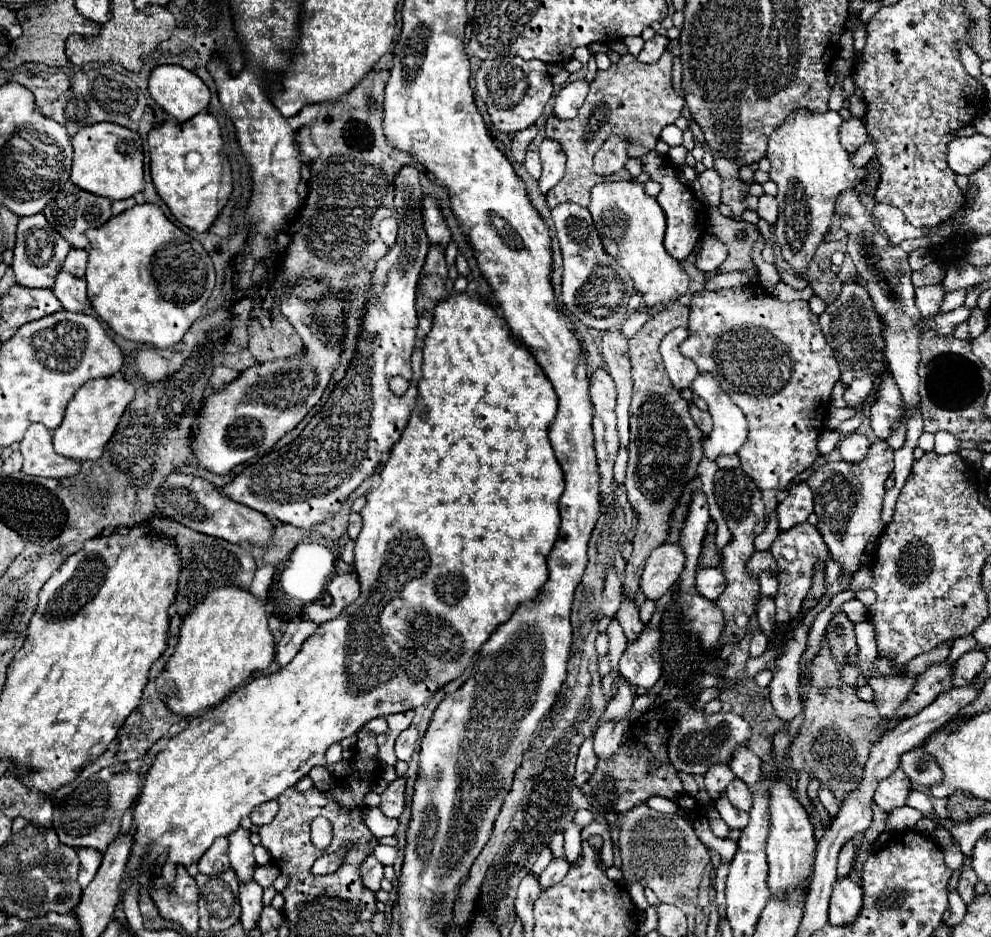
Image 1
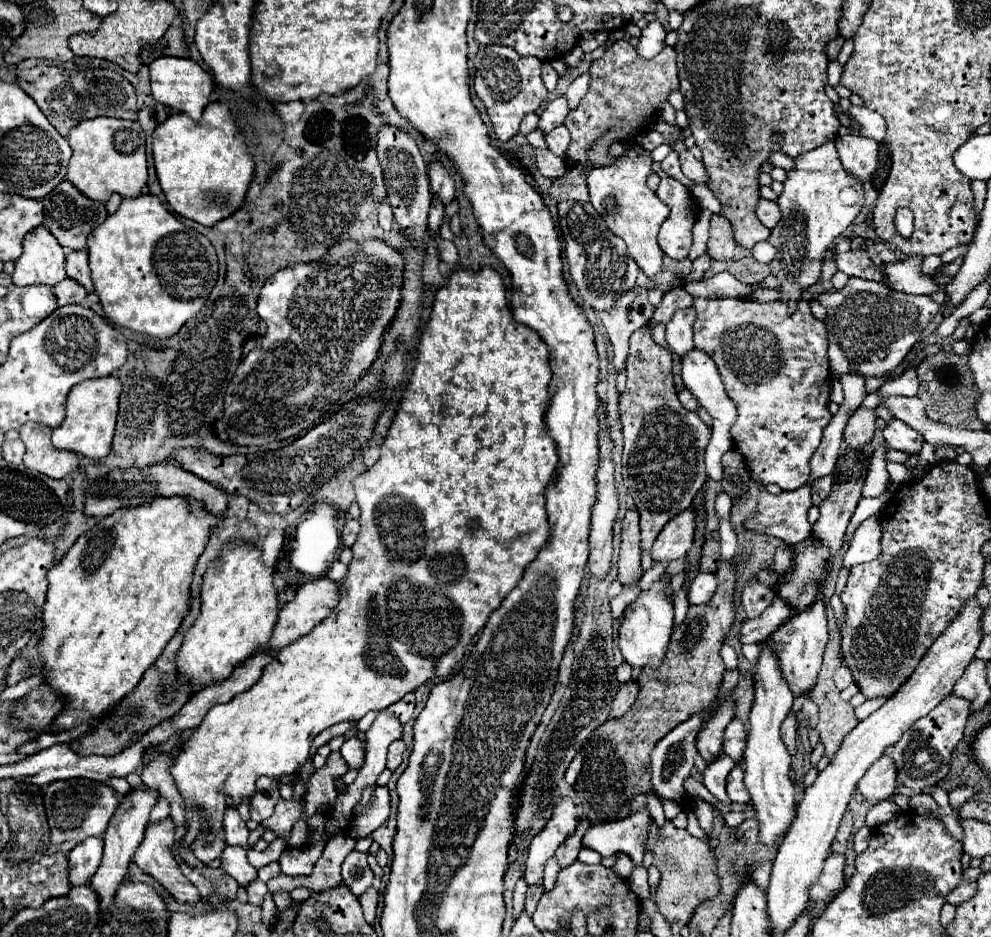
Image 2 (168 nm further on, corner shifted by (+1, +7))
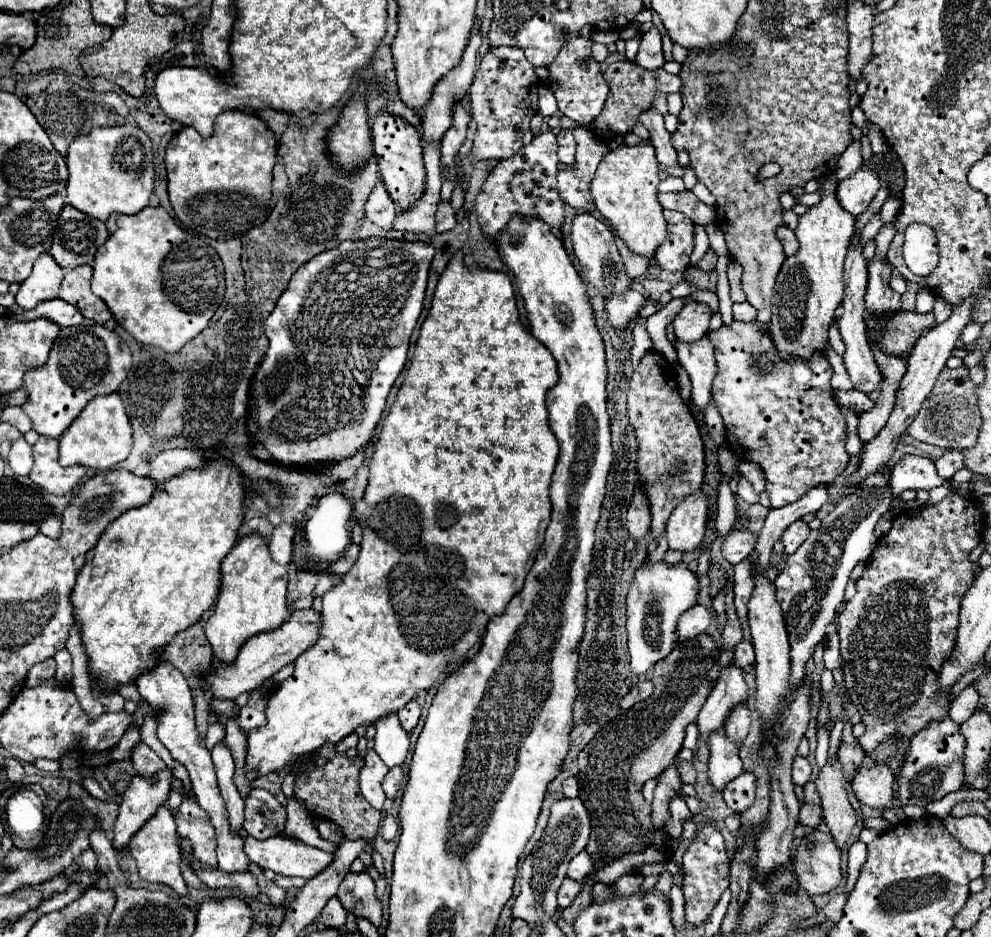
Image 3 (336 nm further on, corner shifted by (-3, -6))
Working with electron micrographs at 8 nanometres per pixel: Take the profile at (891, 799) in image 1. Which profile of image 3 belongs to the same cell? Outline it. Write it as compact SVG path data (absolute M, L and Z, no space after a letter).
M861 766L851 778L851 788L859 802L871 808L889 808L895 800L893 772L883 766Z

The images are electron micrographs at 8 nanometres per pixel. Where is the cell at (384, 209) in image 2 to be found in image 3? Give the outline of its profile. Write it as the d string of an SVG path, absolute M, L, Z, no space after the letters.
M381 176L377 178L377 184L373 188L373 192L367 198L365 204L365 216L367 220L371 220L373 224L381 226L383 230L391 230L393 228L393 218L395 218L395 204L381 180Z

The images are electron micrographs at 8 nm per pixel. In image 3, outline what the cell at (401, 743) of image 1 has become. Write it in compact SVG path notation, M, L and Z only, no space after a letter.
M399 766L391 768L389 774L387 774L385 780L383 780L383 792L385 792L387 798L395 800L397 792L399 792L399 788L401 788L401 780L403 780L403 770L401 770Z

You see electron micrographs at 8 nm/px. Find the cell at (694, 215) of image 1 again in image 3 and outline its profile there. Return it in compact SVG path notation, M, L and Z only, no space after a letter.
M665 210L663 214L667 220L667 238L655 250L655 262L663 270L683 272L693 252L693 222L675 210Z

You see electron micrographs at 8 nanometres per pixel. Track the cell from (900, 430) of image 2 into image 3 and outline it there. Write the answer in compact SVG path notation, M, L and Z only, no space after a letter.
M905 456L891 470L891 490L899 496L905 490L931 490L941 486L945 480L935 470L935 464L921 456Z

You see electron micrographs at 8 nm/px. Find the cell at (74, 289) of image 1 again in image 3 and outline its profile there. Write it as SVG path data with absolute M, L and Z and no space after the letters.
M53 298L53 300L47 300L47 302L41 302L37 304L35 308L31 310L23 310L21 306L13 304L9 308L9 314L15 318L15 320L37 320L37 318L47 318L51 322L55 322L59 328L67 328L67 326L77 326L83 322L81 318L81 312L75 308L75 306L69 306L67 302L61 302L59 298Z

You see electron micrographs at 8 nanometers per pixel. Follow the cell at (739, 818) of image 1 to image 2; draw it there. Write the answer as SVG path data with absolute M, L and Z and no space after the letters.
M721 755L717 761L709 763L707 769L705 769L705 773L703 773L705 787L711 791L711 795L717 801L721 801L725 805L731 805L731 799L729 799L729 795L725 791L725 781L727 781L727 775L729 775L729 771L733 767L735 767L735 761L731 761L731 757Z

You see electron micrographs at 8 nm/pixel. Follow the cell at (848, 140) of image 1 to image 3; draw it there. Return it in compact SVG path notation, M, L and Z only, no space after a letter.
M863 166L857 174L853 174L851 178L839 182L837 186L837 200L841 204L841 208L845 208L849 214L859 216L863 214L873 196L879 190L879 178L875 170L869 170L867 166Z

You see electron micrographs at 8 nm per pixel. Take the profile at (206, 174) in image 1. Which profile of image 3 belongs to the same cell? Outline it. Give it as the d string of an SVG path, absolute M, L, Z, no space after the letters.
M223 112L217 118L215 134L209 138L201 138L195 128L183 128L167 146L165 154L167 176L169 176L169 200L177 218L187 226L209 238L235 238L251 228L261 226L269 216L269 200L273 166L277 164L277 140L273 130L251 112Z

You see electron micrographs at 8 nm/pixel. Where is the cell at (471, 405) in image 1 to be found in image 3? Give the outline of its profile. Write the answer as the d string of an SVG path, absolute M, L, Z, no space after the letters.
M455 254L439 278L433 296L433 306L421 326L419 340L415 344L415 354L407 368L407 376L387 418L383 420L381 434L375 442L375 452L369 462L369 484L363 496L367 510L363 512L363 518L359 516L359 526L363 522L363 542L359 558L351 566L351 570L341 578L341 582L325 594L325 610L321 612L319 638L305 654L301 654L301 658L297 658L293 676L281 682L281 686L275 690L265 710L267 726L249 732L245 764L247 770L257 770L259 776L283 770L285 766L291 766L297 756L311 754L311 750L319 750L327 742L339 742L341 738L349 736L357 726L365 722L373 724L381 716L397 712L409 700L417 698L417 694L437 684L441 674L457 666L461 658L467 656L467 652L481 642L489 618L505 612L507 602L523 588L525 576L533 566L531 560L539 552L543 544L543 534L551 520L549 484L559 456L559 444L549 428L545 394L549 388L555 386L555 382L557 362L551 352L521 324L509 276L499 270L467 268L463 264L463 256Z

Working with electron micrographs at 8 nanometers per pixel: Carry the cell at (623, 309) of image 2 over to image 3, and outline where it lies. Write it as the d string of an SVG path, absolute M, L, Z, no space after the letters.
M629 288L625 292L613 292L605 302L609 324L619 334L625 334L625 326L629 324L631 318L637 316L637 310L643 308L645 302L647 302L645 296L639 290L633 290L633 288Z

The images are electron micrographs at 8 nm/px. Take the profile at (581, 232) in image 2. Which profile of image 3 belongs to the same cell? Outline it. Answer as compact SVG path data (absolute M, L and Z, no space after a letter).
M579 214L577 218L573 218L573 232L571 232L571 238L573 238L575 256L579 258L579 264L581 264L581 274L583 274L583 278L585 278L591 286L595 286L597 290L601 290L605 298L607 298L607 294L627 290L627 288L631 288L631 286L635 284L635 280L631 280L631 278L625 274L625 268L623 268L619 250L617 250L617 246L615 246L613 234L609 232L609 228L607 228L599 218L595 218L593 214Z

